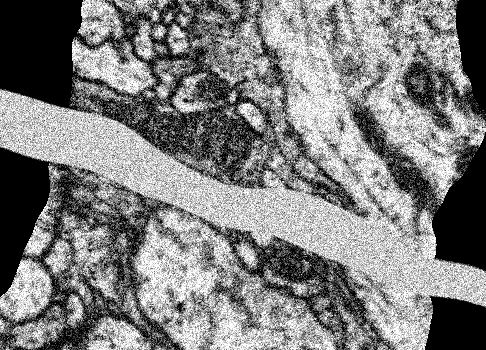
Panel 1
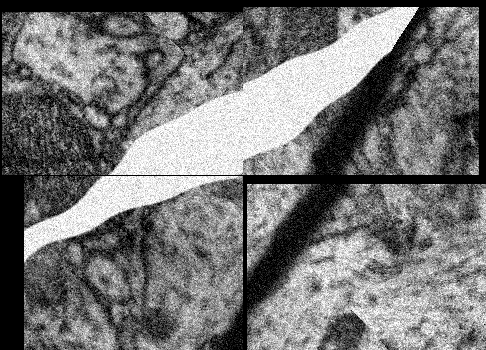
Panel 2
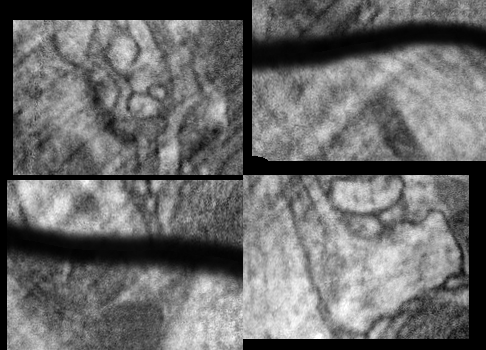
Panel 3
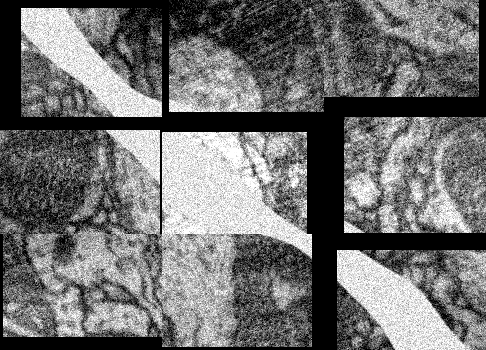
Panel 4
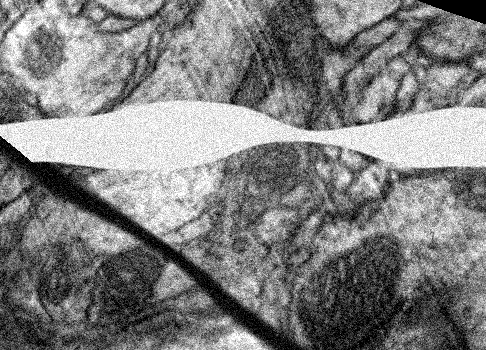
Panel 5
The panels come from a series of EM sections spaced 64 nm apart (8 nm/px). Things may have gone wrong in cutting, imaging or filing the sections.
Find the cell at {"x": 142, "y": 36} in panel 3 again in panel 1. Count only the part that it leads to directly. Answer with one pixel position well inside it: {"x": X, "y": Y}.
{"x": 144, "y": 48}

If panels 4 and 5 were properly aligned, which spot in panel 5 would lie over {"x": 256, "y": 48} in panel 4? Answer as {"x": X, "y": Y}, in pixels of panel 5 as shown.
{"x": 130, "y": 262}

